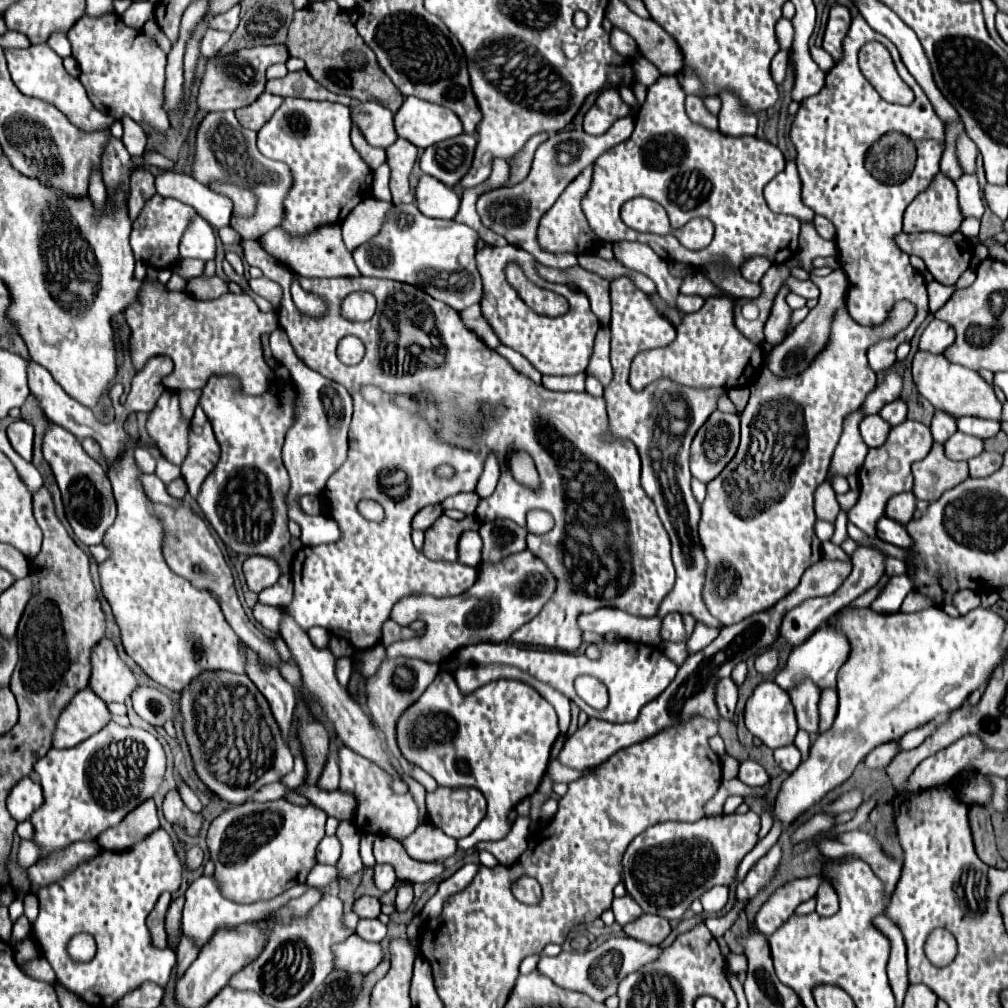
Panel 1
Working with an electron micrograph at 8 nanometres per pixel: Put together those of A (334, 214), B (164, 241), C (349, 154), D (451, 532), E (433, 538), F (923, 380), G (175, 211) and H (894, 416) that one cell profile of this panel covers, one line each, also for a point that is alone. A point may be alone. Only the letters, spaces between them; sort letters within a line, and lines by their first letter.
A C
B G
D E
F
H

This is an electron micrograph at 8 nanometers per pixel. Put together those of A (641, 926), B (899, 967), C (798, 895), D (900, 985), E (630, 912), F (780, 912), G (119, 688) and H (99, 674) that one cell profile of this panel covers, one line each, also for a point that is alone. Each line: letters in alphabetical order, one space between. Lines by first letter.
A
B D
C F
E
G H

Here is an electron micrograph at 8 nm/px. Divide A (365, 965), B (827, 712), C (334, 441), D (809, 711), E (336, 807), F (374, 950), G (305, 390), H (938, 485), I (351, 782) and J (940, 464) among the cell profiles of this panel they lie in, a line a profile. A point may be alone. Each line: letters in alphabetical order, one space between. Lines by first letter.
A F
B
C G
D
E
H J
I

